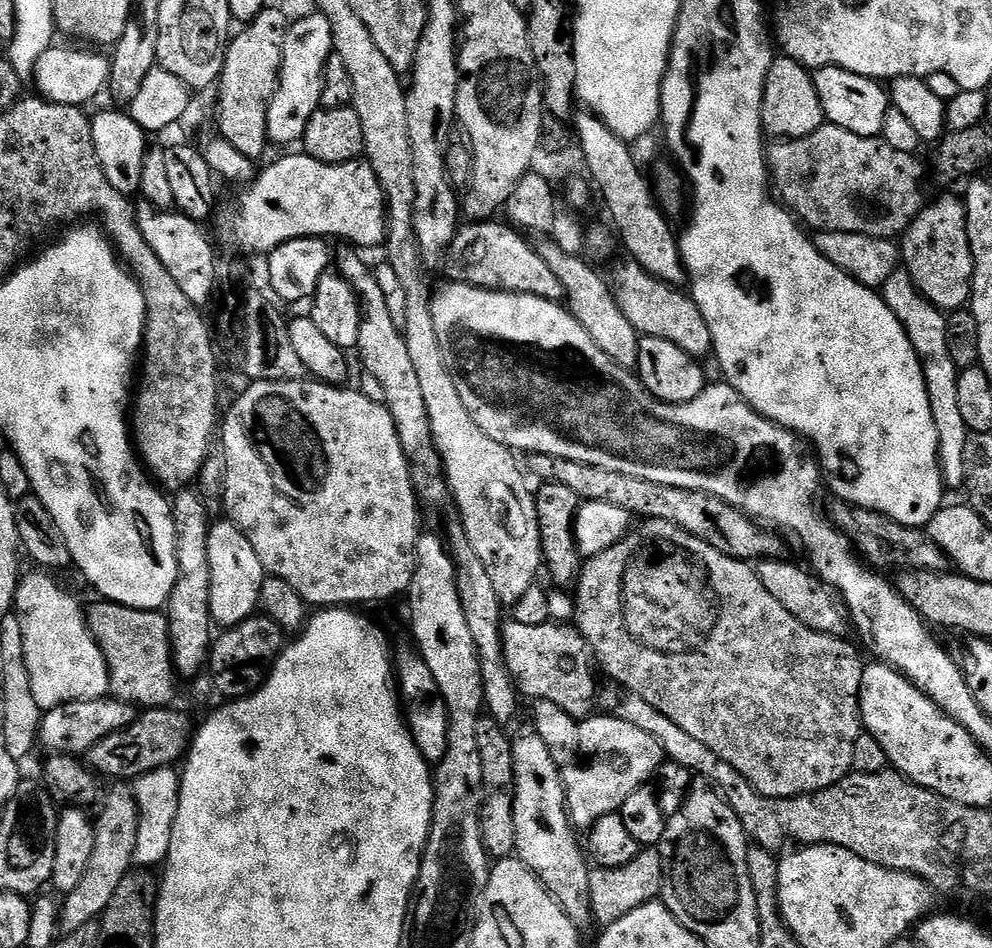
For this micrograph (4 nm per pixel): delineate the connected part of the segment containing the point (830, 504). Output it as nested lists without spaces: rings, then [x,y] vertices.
[[[840,496],[823,501],[822,511],[830,523],[845,536],[853,549],[873,569],[896,568],[895,570],[940,570],[945,567],[946,557],[927,531],[902,526],[886,514],[878,514],[869,508],[846,502]]]

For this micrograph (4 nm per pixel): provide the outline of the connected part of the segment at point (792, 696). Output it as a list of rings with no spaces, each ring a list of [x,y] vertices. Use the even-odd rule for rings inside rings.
[[[646,520],[639,525],[641,528],[633,527],[627,536],[624,536],[617,544],[610,546],[610,550],[606,550],[597,556],[589,556],[583,561],[579,579],[574,584],[576,590],[576,620],[575,627],[579,628],[582,635],[586,638],[586,642],[592,648],[592,655],[599,667],[604,668],[621,684],[631,695],[642,698],[646,702],[650,702],[650,706],[654,706],[654,710],[662,710],[662,714],[666,714],[666,718],[670,718],[670,722],[686,730],[686,734],[690,734],[694,738],[698,738],[698,742],[703,742],[706,746],[710,746],[710,750],[714,750],[714,754],[718,754],[718,758],[722,758],[726,762],[730,762],[730,766],[734,766],[734,770],[738,770],[738,774],[742,774],[754,786],[754,790],[758,790],[763,796],[770,798],[790,798],[791,796],[810,796],[814,792],[821,792],[830,786],[834,786],[838,781],[843,780],[845,776],[853,771],[852,759],[854,758],[854,742],[862,735],[862,721],[860,719],[860,687],[862,686],[862,674],[866,667],[866,660],[860,657],[861,649],[848,641],[848,638],[839,636],[831,636],[825,632],[815,632],[812,628],[807,628],[802,622],[798,622],[798,618],[794,618],[794,614],[790,614],[790,610],[786,610],[786,606],[782,606],[782,602],[778,602],[778,598],[774,598],[774,594],[770,594],[770,590],[766,590],[766,586],[762,586],[762,582],[758,582],[758,574],[755,567],[751,563],[736,560],[733,556],[726,556],[720,550],[714,550],[714,546],[710,546],[706,542],[702,542],[702,538],[694,538],[686,530],[682,530],[678,526],[674,526],[670,522],[662,522],[661,520]],[[696,564],[706,564],[712,570],[712,578],[714,578],[714,586],[718,588],[718,592],[722,594],[722,610],[724,610],[724,618],[722,622],[726,622],[718,636],[716,642],[712,646],[706,648],[704,654],[696,654],[696,656],[662,656],[662,654],[654,654],[654,652],[646,652],[642,646],[638,648],[636,640],[626,632],[624,628],[624,620],[622,620],[622,612],[620,612],[620,582],[618,582],[618,572],[626,572],[626,566],[632,566],[630,572],[634,570],[648,570],[648,582],[654,580],[654,574],[660,574],[660,580],[664,580],[666,574],[670,574],[670,584],[684,580],[684,576],[688,576],[690,566]]]

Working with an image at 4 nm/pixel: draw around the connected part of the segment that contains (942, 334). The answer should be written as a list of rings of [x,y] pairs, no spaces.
[[[898,270],[890,274],[882,289],[882,302],[889,312],[898,318],[898,322],[906,330],[914,350],[920,355],[920,365],[924,371],[926,390],[930,398],[930,410],[934,414],[934,426],[940,439],[940,466],[944,473],[945,485],[960,484],[964,475],[964,451],[969,438],[966,422],[962,422],[962,413],[958,411],[958,367],[944,351],[948,348],[948,320],[941,309],[932,305],[924,295],[916,289],[916,283],[906,270]]]

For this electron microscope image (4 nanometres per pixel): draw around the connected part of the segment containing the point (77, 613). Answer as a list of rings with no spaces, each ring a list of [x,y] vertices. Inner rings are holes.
[[[32,570],[29,574],[21,575],[20,582],[16,586],[16,595],[14,597],[14,614],[20,620],[22,626],[22,650],[26,658],[26,670],[30,670],[30,690],[34,690],[34,702],[38,702],[38,706],[42,710],[57,708],[60,704],[69,704],[75,700],[98,700],[109,695],[110,689],[108,686],[108,667],[104,661],[102,650],[98,646],[98,642],[92,637],[92,631],[88,629],[88,621],[86,619],[85,609],[80,608],[80,604],[55,580],[53,573],[48,570]]]

